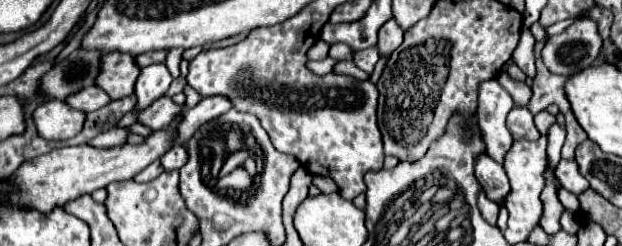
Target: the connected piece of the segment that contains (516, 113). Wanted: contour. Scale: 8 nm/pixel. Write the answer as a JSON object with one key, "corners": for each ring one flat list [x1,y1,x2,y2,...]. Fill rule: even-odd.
{"corners":[[514,107,508,113,508,121,506,121,512,137,518,139,528,139,528,141,536,141,540,137,540,131,534,125,534,115,526,109,526,107]]}

